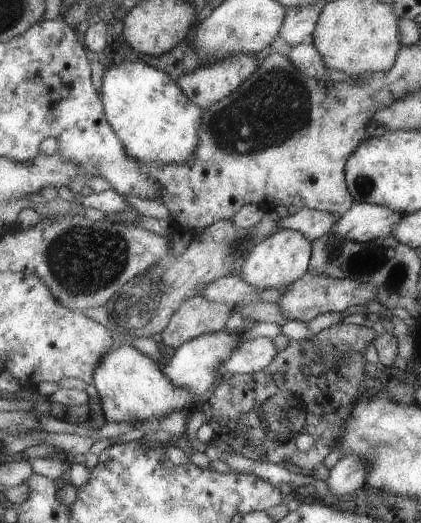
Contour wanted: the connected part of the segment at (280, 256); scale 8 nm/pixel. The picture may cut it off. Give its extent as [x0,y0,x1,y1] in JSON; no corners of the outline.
[237,229,311,289]

